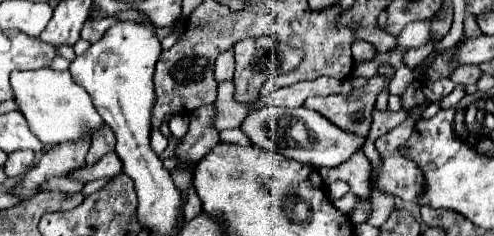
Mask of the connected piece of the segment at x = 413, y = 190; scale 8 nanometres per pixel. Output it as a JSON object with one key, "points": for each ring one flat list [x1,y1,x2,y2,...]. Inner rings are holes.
{"points":[[410,116,406,122,386,132,376,140,384,164,376,174,376,184,382,192,400,196,404,202,416,202,422,196,426,178,422,168,402,154,402,146,408,142,418,116]]}

